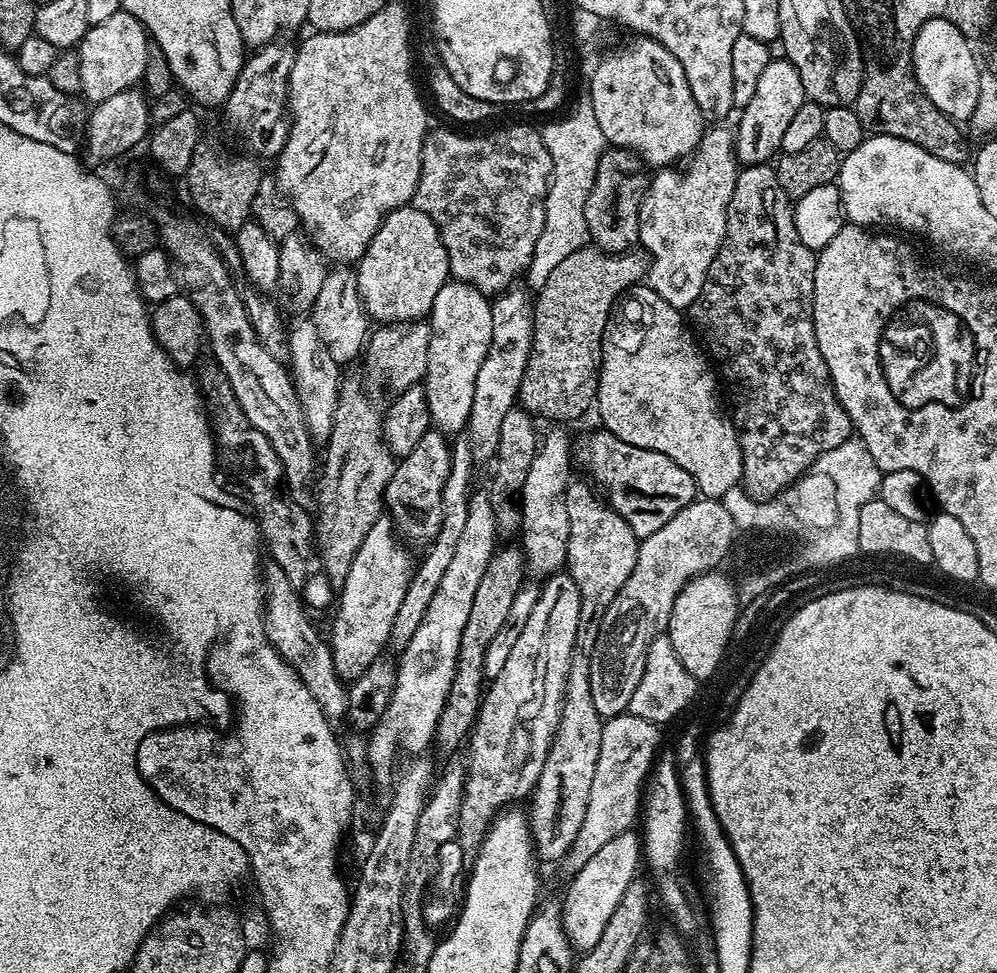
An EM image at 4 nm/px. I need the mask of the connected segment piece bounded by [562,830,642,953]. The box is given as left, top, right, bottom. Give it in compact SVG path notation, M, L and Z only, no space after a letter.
M629 830L618 834L618 838L610 838L610 842L606 842L606 846L568 880L568 893L562 899L564 929L573 949L581 953L598 946L598 938L602 938L602 930L606 930L610 914L614 914L622 894L626 894L626 886L637 879L636 867L642 864L642 840L634 833Z

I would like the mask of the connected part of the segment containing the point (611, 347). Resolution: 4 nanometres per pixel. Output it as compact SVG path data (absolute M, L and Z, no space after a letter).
M647 286L633 287L617 303L609 315L602 338L600 381L596 387L594 412L604 423L601 424L603 431L622 438L622 442L630 442L630 446L658 450L658 454L666 454L666 458L678 462L678 466L694 478L701 497L723 498L742 480L740 434L735 423L729 417L727 420L720 409L720 396L716 393L718 376L709 357L702 351L686 320L684 325L680 316L683 316L681 309L670 306L670 302Z

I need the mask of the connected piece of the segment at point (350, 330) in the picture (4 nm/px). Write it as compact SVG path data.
M336 266L333 269L333 272L332 269L325 271L322 290L318 290L310 316L316 323L316 329L326 350L330 350L330 358L334 358L341 366L347 366L359 352L361 355L365 351L370 335L370 317L364 310L355 271L348 266Z

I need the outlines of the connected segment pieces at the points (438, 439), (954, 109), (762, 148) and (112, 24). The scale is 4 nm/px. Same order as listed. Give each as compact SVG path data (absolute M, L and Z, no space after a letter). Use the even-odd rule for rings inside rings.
M429 430L422 434L422 439L414 445L414 450L397 459L394 474L384 488L387 511L392 511L391 519L409 545L429 545L442 527L443 484L450 475L452 447L449 437L439 430Z
M934 18L918 30L912 43L912 71L920 89L946 114L957 122L968 122L974 114L978 101L979 74L981 65L976 65L976 56L972 53L969 37L954 22Z
M773 58L766 66L762 78L758 81L758 91L754 94L754 98L750 98L748 105L739 113L740 125L735 125L734 128L737 161L744 166L769 163L780 152L782 134L786 134L786 129L790 127L794 114L798 114L798 106L802 106L805 99L802 78L798 78L796 67L787 58Z
M121 11L106 22L91 25L88 32L80 39L80 69L82 70L82 86L80 92L88 102L99 102L106 98L114 98L127 88L139 85L144 78L146 58L150 47L148 31L129 12Z

